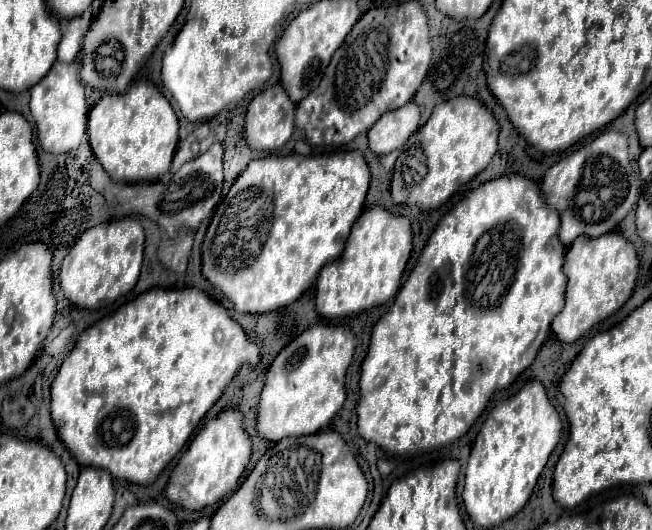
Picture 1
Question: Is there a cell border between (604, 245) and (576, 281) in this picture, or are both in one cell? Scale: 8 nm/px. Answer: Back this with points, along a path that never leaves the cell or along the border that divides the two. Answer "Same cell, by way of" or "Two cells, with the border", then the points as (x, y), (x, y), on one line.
Same cell, by way of (595, 266)

